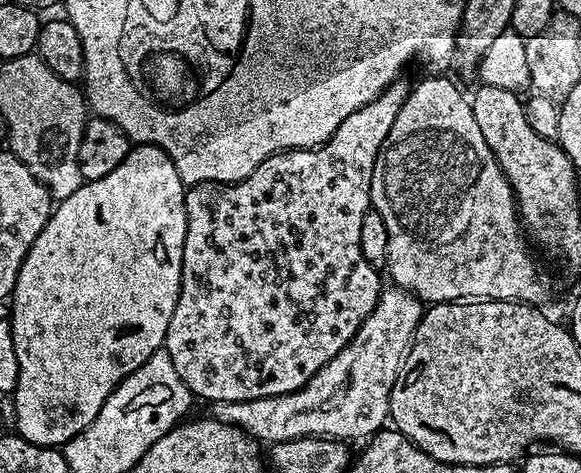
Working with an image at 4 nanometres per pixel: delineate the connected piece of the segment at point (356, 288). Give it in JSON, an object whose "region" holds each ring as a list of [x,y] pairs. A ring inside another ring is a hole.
{"region":[[[404,77],[396,80],[384,89],[370,105],[362,105],[362,109],[354,109],[338,129],[326,142],[319,147],[297,149],[294,151],[280,151],[271,155],[250,177],[240,183],[194,183],[184,192],[186,205],[186,241],[182,253],[182,277],[180,278],[180,292],[178,305],[174,305],[174,317],[170,317],[170,325],[166,329],[163,350],[170,353],[174,361],[174,369],[178,369],[178,377],[192,390],[197,400],[208,399],[212,403],[218,401],[246,401],[247,399],[261,399],[262,397],[278,397],[288,395],[291,391],[302,389],[322,365],[330,362],[337,353],[348,344],[358,333],[362,321],[370,317],[382,290],[380,283],[381,272],[371,267],[362,257],[362,217],[370,210],[372,202],[372,178],[374,177],[374,161],[383,149],[386,137],[394,125],[394,117],[406,105],[406,97],[410,90],[410,83]]]}

